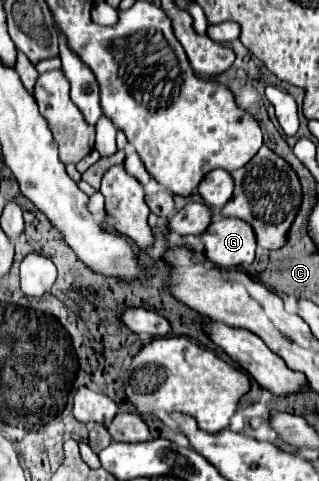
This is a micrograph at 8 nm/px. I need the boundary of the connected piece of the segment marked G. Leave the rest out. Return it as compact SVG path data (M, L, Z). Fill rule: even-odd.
M239 218L211 222L201 234L205 256L219 268L237 268L255 258L255 232Z

